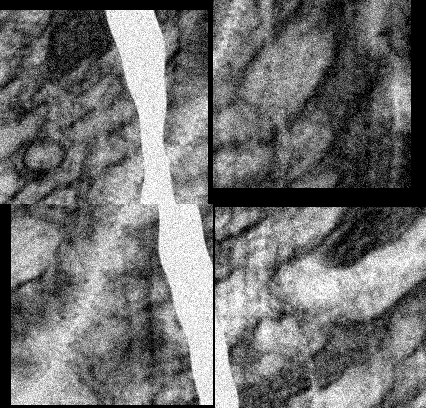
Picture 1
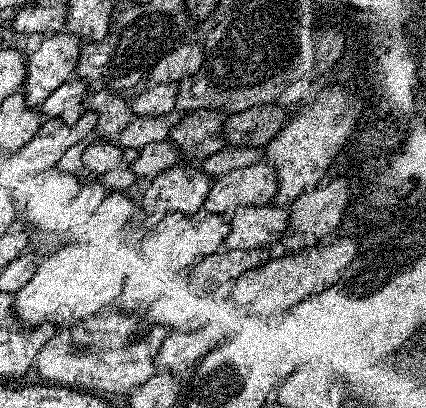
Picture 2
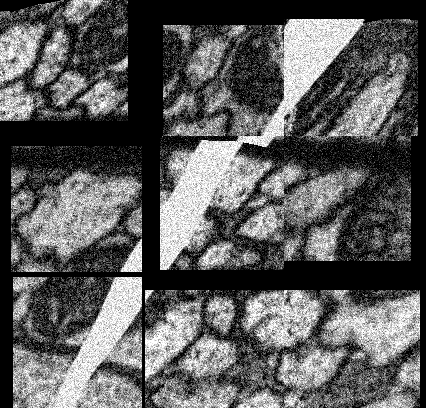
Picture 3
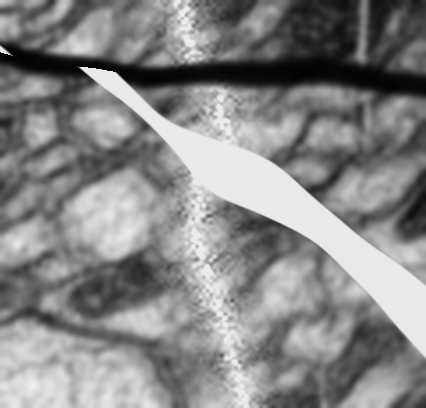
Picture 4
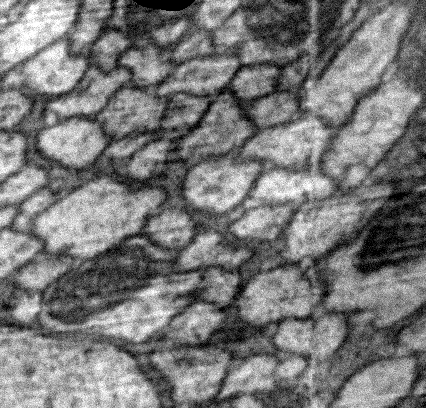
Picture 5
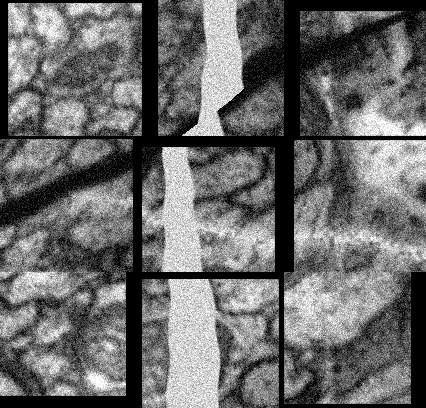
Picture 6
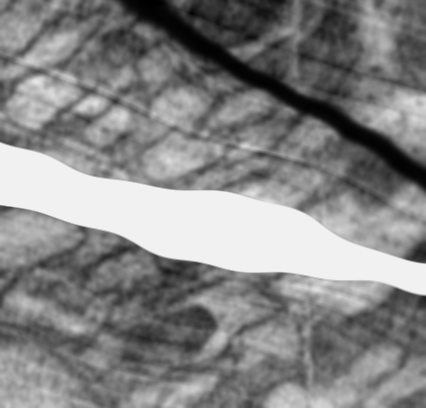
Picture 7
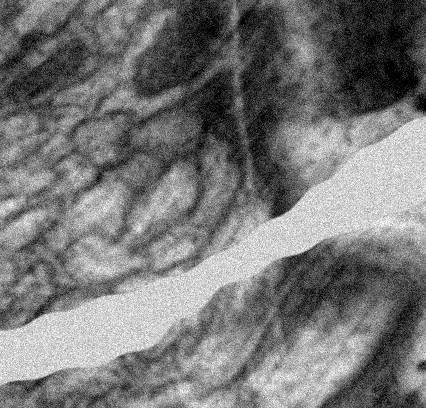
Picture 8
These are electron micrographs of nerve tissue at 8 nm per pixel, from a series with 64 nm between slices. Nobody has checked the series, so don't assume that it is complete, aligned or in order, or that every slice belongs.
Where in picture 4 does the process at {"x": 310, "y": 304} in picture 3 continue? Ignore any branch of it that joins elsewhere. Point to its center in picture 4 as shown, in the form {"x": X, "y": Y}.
{"x": 294, "y": 283}

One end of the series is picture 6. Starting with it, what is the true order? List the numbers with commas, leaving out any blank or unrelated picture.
6, 8, 7, 2, 1, 4, 5, 3

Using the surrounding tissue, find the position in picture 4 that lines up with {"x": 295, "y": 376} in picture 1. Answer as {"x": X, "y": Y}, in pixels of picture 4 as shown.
{"x": 307, "y": 394}

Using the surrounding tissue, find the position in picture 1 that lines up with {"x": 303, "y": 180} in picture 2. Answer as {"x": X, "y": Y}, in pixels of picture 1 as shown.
{"x": 275, "y": 126}

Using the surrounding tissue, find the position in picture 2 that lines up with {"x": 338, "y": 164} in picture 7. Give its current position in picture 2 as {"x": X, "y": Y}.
{"x": 326, "y": 264}

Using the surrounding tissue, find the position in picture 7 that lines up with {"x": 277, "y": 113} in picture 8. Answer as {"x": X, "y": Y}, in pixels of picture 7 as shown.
{"x": 332, "y": 86}

